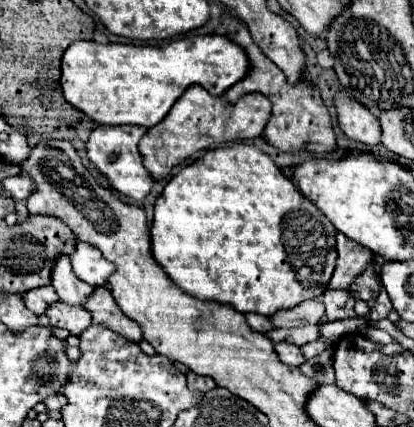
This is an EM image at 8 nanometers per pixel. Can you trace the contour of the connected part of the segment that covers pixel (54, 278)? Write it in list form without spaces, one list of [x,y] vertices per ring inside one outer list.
[[[57,255],[51,269],[51,287],[55,289],[57,297],[69,305],[83,305],[83,299],[91,293],[91,285],[75,279],[67,255]]]

